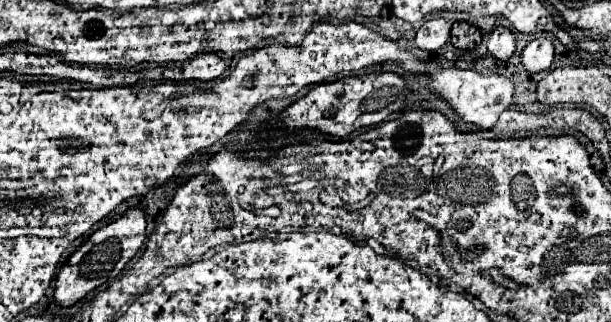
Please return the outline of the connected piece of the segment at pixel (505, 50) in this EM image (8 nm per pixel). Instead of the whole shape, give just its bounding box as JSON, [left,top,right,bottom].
[488,28,516,60]

